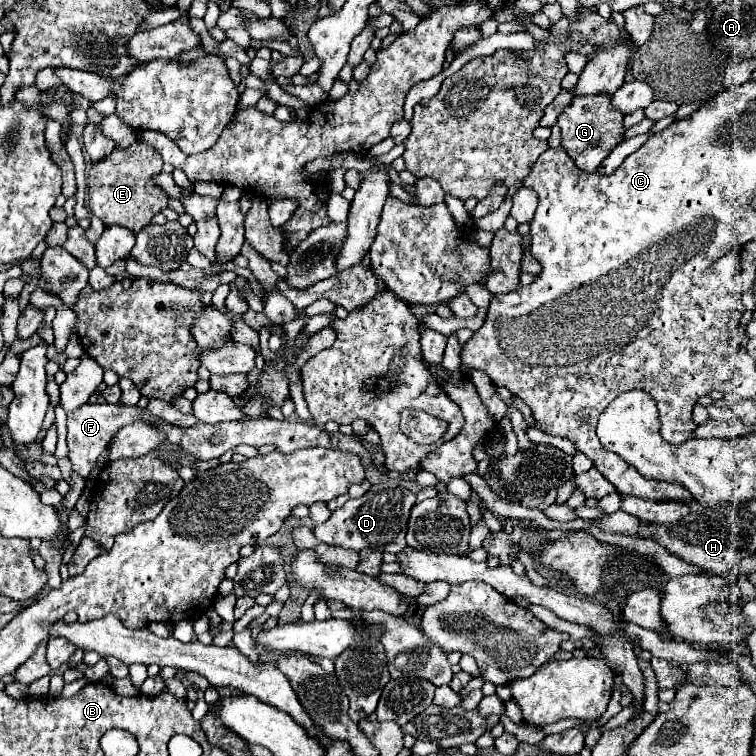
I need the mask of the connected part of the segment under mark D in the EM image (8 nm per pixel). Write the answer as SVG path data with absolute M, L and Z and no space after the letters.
M386 480L370 486L370 490L356 500L348 500L342 508L332 512L332 516L324 524L316 524L314 536L320 542L336 544L352 550L372 548L380 552L400 552L406 544L408 530L408 514L416 504L416 494L408 490L408 486L400 480Z

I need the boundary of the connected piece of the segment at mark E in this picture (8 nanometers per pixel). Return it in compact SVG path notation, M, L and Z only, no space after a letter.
M132 142L128 148L116 146L114 152L104 158L104 162L96 162L88 172L88 208L94 216L98 216L106 226L118 224L132 232L140 232L150 220L168 206L168 194L152 182L152 178L162 170L160 152L146 142Z

